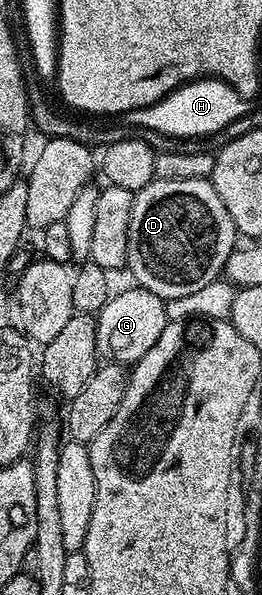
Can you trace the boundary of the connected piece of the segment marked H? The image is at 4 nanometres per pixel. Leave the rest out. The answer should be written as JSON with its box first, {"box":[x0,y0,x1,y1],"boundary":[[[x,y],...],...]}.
{"box":[122,79,236,138],"boundary":[[[196,79],[172,90],[152,106],[129,110],[122,116],[122,122],[129,128],[140,126],[174,138],[208,138],[236,120],[234,110],[228,110],[228,104],[232,104],[228,89],[230,86],[220,79]]]}

